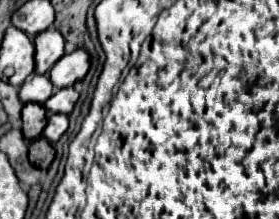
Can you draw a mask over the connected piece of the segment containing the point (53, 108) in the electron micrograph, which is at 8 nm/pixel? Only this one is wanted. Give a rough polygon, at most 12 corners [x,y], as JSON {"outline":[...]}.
{"outline":[[59,89],[43,103],[49,113],[73,111],[79,93]]}

